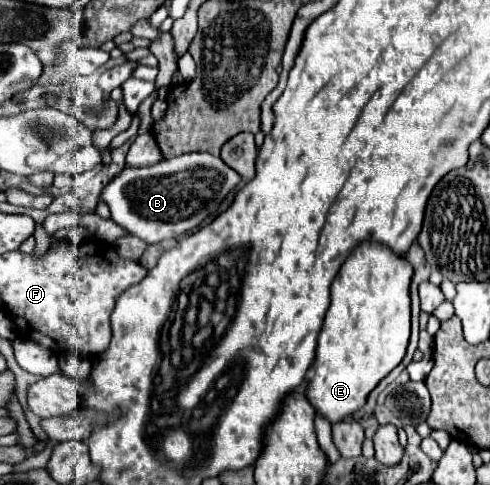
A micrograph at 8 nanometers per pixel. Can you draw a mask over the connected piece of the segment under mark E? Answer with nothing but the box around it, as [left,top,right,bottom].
[304,242,412,424]

